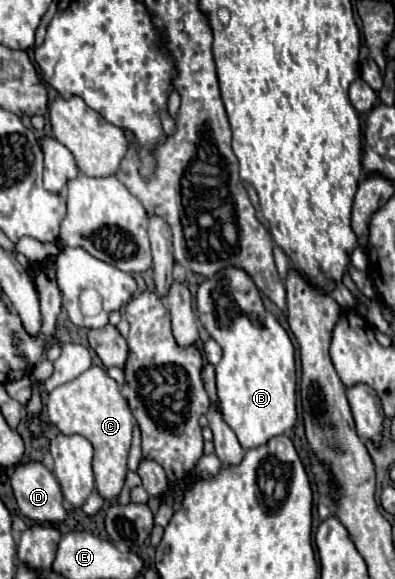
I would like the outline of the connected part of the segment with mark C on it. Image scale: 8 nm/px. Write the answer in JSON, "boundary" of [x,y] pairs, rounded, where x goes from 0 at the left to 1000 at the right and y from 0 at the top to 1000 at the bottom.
{"boundary":[[[233,630],[218,644],[192,651],[177,661],[162,661],[127,675],[116,693],[116,720],[147,737],[162,751],[208,751],[238,772],[238,827],[243,845],[258,862],[289,865],[319,827],[319,793],[334,765],[339,720],[319,699],[319,689],[304,682],[304,672],[289,655],[268,648],[258,634]]]}

